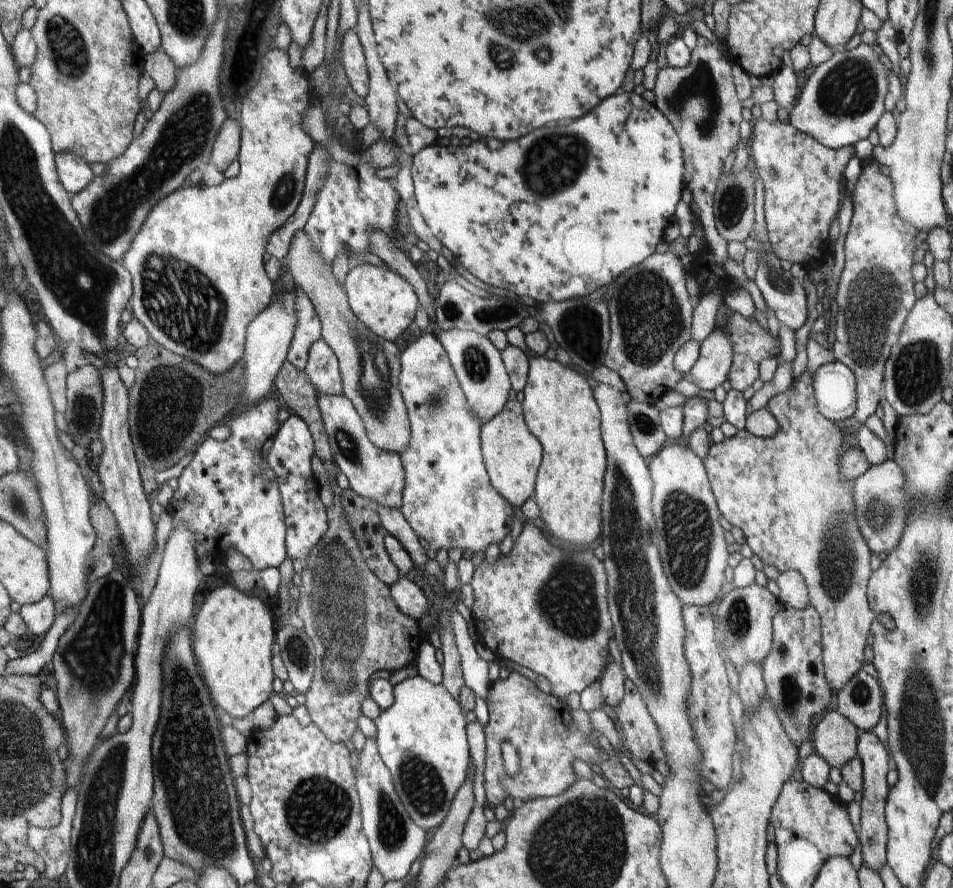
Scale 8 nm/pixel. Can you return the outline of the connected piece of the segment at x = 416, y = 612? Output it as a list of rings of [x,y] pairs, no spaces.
[[[401,576],[391,587],[391,596],[398,609],[416,621],[428,613],[428,602],[424,592],[405,576]]]

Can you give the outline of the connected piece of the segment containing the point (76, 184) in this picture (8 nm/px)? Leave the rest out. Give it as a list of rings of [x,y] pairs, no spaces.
[[[68,152],[56,153],[54,161],[57,178],[66,193],[70,195],[84,190],[94,178],[89,165],[76,154]]]

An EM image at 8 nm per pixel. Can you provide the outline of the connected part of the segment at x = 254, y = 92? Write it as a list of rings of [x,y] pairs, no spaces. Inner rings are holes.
[[[279,49],[269,50],[262,58],[262,72],[256,82],[256,86],[248,92],[248,96],[242,100],[242,117],[239,126],[241,127],[241,148],[237,161],[240,163],[240,174],[237,178],[226,178],[222,184],[214,187],[205,187],[202,183],[193,185],[187,183],[176,193],[163,199],[149,214],[141,230],[136,234],[134,241],[131,241],[131,248],[127,251],[122,262],[123,268],[134,278],[134,290],[132,299],[129,301],[132,306],[132,315],[140,324],[150,332],[150,336],[168,348],[170,352],[178,354],[187,360],[194,360],[203,370],[212,374],[226,373],[232,366],[235,366],[244,357],[245,337],[248,324],[263,312],[272,302],[274,296],[274,284],[265,272],[263,256],[270,236],[278,231],[291,218],[299,206],[301,195],[305,186],[305,175],[309,157],[315,148],[311,137],[301,127],[301,116],[306,106],[312,101],[312,90],[308,85],[309,76],[302,70],[292,69],[289,66],[289,57],[286,51]]]

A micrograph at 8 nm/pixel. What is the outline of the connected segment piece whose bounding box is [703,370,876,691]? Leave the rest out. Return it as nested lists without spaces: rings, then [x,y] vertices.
[[[807,370],[798,378],[793,378],[792,385],[786,392],[776,394],[766,406],[779,425],[779,432],[772,437],[756,437],[745,429],[740,430],[734,438],[726,438],[719,444],[713,444],[708,452],[707,458],[703,461],[712,493],[714,494],[720,513],[732,524],[740,528],[744,533],[746,544],[752,549],[754,555],[759,556],[764,564],[774,566],[780,573],[793,569],[797,571],[803,578],[809,595],[809,603],[821,617],[821,646],[823,649],[823,664],[825,669],[826,681],[831,685],[832,690],[840,691],[848,680],[852,679],[862,668],[864,662],[864,649],[867,646],[868,635],[872,624],[875,620],[875,613],[870,609],[867,602],[867,589],[871,578],[871,554],[868,544],[864,541],[855,515],[853,514],[852,494],[849,490],[851,482],[842,481],[839,478],[838,462],[842,454],[844,454],[845,440],[841,434],[837,423],[832,423],[820,414],[817,410],[815,395],[813,390],[813,374]]]

